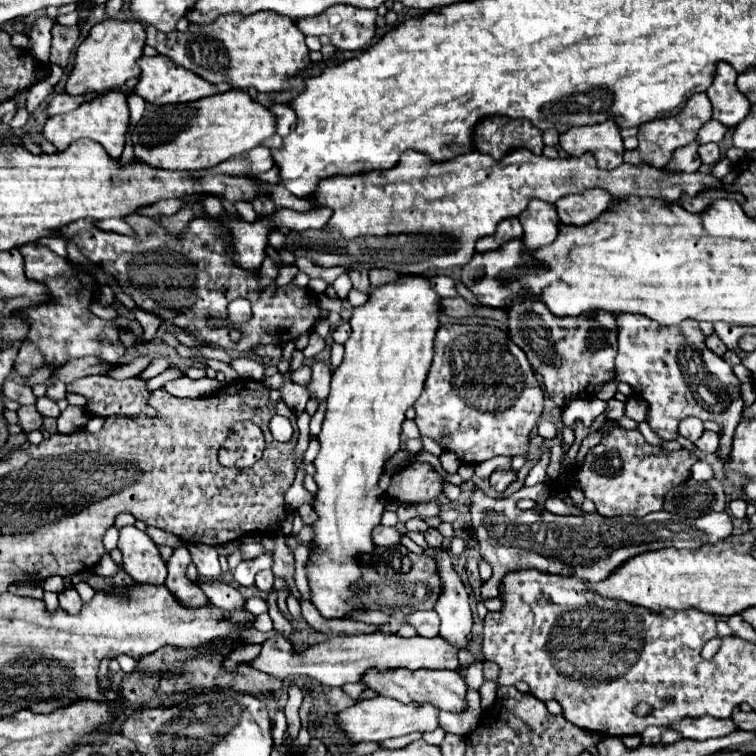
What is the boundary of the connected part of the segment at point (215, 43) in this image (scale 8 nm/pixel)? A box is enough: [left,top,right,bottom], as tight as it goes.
[147,11,311,93]

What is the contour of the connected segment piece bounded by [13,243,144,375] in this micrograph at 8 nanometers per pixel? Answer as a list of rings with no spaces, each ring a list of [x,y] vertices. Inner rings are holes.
[[[34,243],[24,245],[19,250],[24,254],[27,279],[43,283],[51,299],[47,303],[23,307],[15,311],[15,315],[29,325],[29,331],[23,339],[23,349],[19,349],[17,353],[13,371],[17,375],[33,375],[41,367],[49,367],[51,371],[57,371],[67,361],[87,357],[87,355],[99,357],[113,365],[119,363],[121,355],[125,353],[125,347],[119,341],[119,329],[129,327],[142,332],[144,330],[140,323],[136,319],[131,320],[123,316],[118,316],[112,321],[95,317],[89,309],[95,299],[95,287],[97,287],[93,275],[79,271],[63,257],[57,257],[53,251],[45,247],[37,247]]]

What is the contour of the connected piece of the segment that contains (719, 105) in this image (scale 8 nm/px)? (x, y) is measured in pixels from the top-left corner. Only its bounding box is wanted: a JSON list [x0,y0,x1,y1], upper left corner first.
[707,61,751,127]

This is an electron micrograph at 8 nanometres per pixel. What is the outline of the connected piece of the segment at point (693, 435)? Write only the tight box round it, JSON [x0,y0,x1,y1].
[679,417,703,441]

